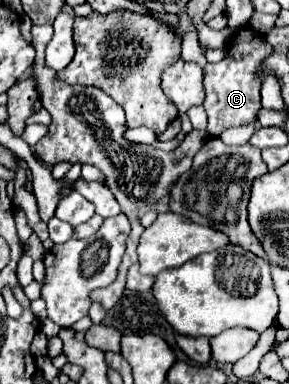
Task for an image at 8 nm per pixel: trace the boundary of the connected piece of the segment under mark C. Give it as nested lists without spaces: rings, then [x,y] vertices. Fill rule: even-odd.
[[[249,24],[241,26],[227,42],[227,50],[221,62],[217,64],[207,64],[203,68],[203,86],[205,86],[205,102],[203,108],[209,116],[209,126],[207,134],[209,136],[219,136],[223,130],[233,128],[233,126],[243,126],[249,124],[257,118],[261,110],[261,76],[263,76],[263,60],[273,54],[271,44]]]

